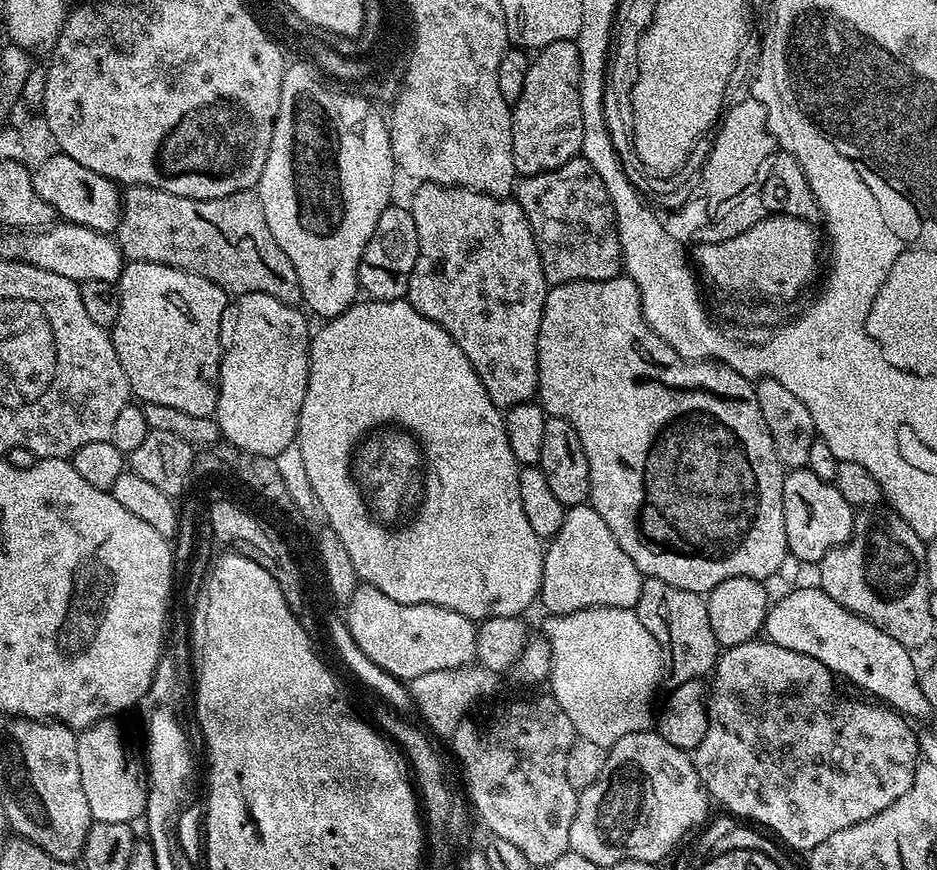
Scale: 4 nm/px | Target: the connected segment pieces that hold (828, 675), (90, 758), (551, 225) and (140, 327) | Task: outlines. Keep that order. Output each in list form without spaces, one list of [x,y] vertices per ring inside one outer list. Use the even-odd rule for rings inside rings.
[[[757,638],[751,640],[749,644],[723,649],[719,653],[711,678],[712,689],[708,688],[706,692],[708,726],[706,725],[703,729],[704,737],[700,744],[691,753],[692,762],[702,778],[704,789],[715,803],[717,800],[722,807],[729,808],[733,812],[733,814],[731,813],[733,817],[745,816],[746,819],[761,824],[761,826],[756,825],[761,829],[769,828],[769,830],[764,830],[783,841],[789,849],[811,850],[817,848],[819,844],[826,842],[826,838],[830,838],[830,834],[834,834],[838,830],[846,830],[846,826],[854,826],[858,822],[886,810],[886,806],[890,806],[895,800],[902,798],[902,794],[906,794],[906,790],[910,790],[914,768],[908,763],[911,762],[912,755],[916,756],[918,752],[913,725],[908,725],[911,723],[901,713],[883,703],[869,702],[867,699],[864,699],[865,701],[847,700],[846,697],[839,696],[836,693],[835,682],[837,683],[837,681],[834,679],[833,673],[829,672],[828,667],[822,662],[801,652],[786,650],[782,646]]]
[[[112,718],[97,720],[79,733],[76,741],[78,770],[82,770],[82,790],[86,790],[86,802],[90,806],[93,821],[132,824],[145,815],[145,781],[142,779],[141,769],[139,772],[132,761],[131,750],[124,745],[124,736],[116,722]]]
[[[577,158],[549,172],[523,177],[515,185],[514,198],[530,222],[542,262],[542,274],[548,285],[569,284],[575,280],[613,280],[621,275],[624,251],[620,249],[614,206],[610,202],[606,182],[598,178],[598,170],[594,170],[588,160]]]
[[[144,260],[123,265],[118,291],[118,318],[110,329],[110,335],[118,362],[122,362],[122,370],[126,370],[131,395],[144,404],[174,406],[174,410],[182,410],[185,414],[212,416],[220,393],[220,323],[224,320],[224,307],[230,303],[228,293],[192,272],[147,264]]]

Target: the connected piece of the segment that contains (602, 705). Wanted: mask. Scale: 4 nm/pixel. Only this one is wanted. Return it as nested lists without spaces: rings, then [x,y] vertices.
[[[579,608],[577,612],[552,614],[547,617],[546,639],[552,645],[551,695],[570,718],[576,735],[581,740],[598,742],[607,749],[618,738],[639,732],[648,720],[648,703],[656,692],[656,683],[662,680],[661,653],[651,632],[642,626],[635,611],[630,608]]]

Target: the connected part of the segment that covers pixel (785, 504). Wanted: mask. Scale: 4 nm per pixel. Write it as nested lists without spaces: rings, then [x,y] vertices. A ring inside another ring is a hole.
[[[811,467],[793,468],[785,475],[782,486],[782,514],[786,522],[786,542],[788,551],[795,559],[801,562],[819,562],[830,550],[834,550],[840,544],[845,544],[852,536],[852,522],[854,509],[852,505],[838,494],[835,483],[823,480],[816,472],[811,472]]]

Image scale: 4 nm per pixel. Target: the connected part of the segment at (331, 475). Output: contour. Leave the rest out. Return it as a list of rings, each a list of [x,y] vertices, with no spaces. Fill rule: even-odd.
[[[361,299],[354,302],[341,314],[331,317],[320,333],[313,335],[308,349],[308,389],[300,411],[298,443],[301,446],[306,474],[319,511],[332,529],[337,532],[350,556],[357,577],[363,583],[373,584],[382,594],[403,604],[437,604],[454,610],[479,622],[489,616],[519,617],[540,594],[544,573],[545,545],[538,534],[530,530],[526,514],[522,511],[522,498],[518,498],[518,474],[520,468],[510,450],[506,438],[501,409],[490,402],[488,392],[482,386],[474,366],[458,350],[458,346],[434,322],[412,309],[407,299],[374,300]],[[438,538],[454,538],[456,556],[438,556]]]

